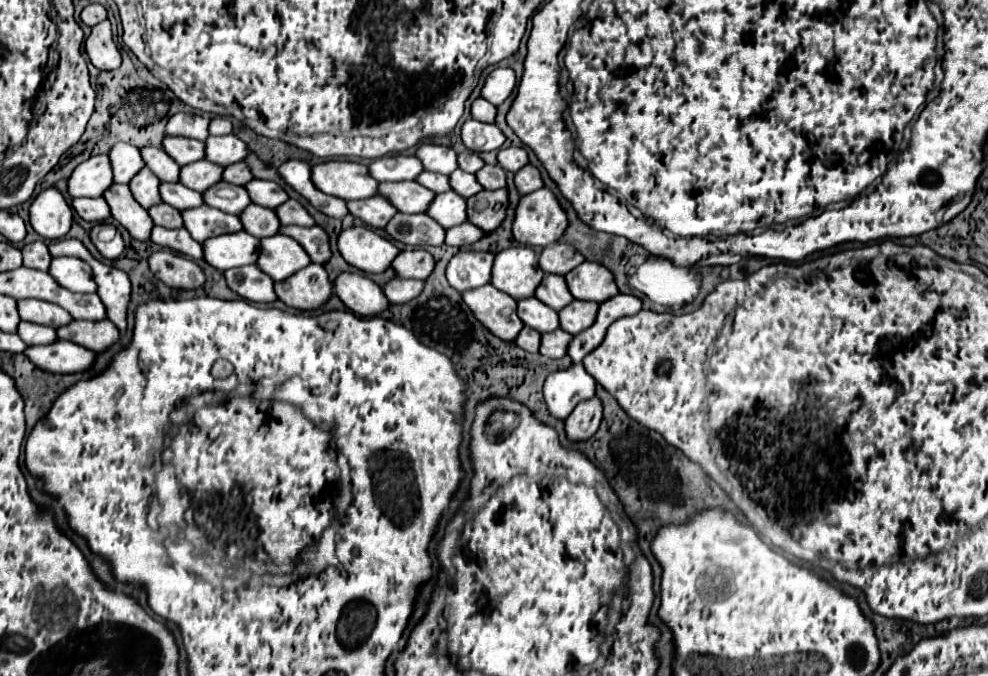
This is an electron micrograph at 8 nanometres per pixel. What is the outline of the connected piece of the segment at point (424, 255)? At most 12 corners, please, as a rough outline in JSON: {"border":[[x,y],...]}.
{"border":[[424,249],[402,251],[392,263],[404,279],[428,279],[434,257]]}

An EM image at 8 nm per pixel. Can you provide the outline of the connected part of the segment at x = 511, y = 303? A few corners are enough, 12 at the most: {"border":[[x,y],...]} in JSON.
{"border":[[492,285],[462,299],[482,325],[514,341],[524,323],[516,301]]}

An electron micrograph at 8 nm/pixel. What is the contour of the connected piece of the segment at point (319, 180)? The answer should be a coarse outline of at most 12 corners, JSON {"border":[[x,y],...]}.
{"border":[[356,161],[312,167],[314,185],[344,201],[368,199],[378,181]]}

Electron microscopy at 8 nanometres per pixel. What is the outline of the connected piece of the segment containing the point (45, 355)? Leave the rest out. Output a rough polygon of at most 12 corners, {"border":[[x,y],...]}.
{"border":[[72,341],[24,351],[44,371],[76,373],[96,363],[98,353]]}

